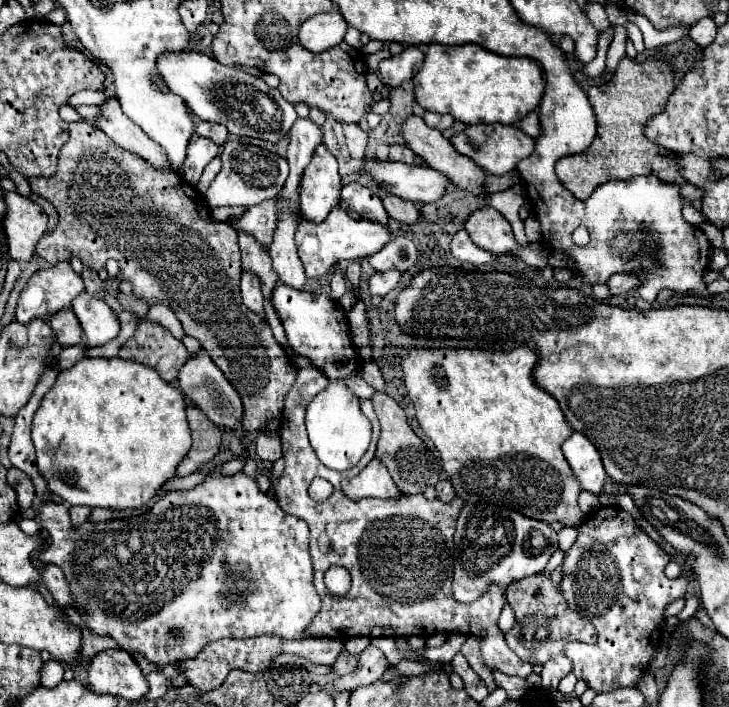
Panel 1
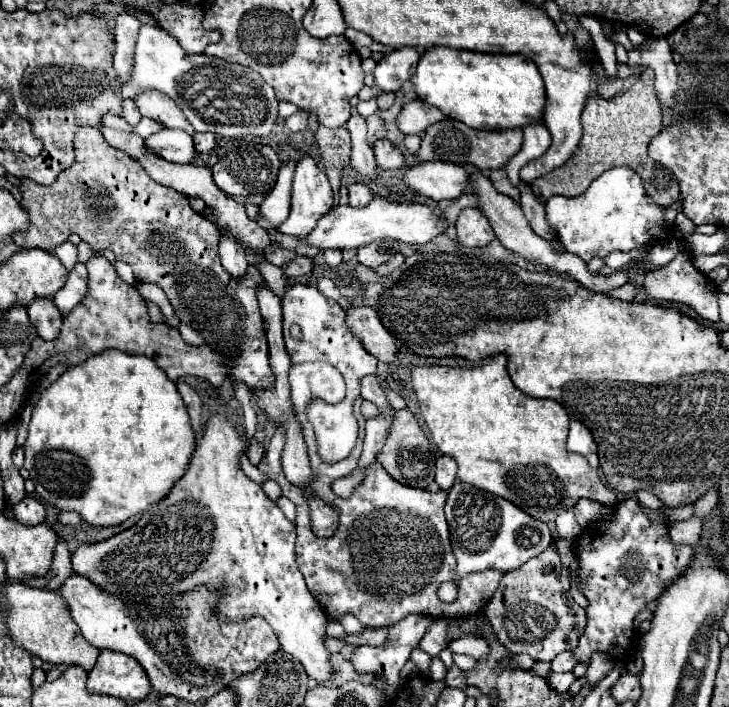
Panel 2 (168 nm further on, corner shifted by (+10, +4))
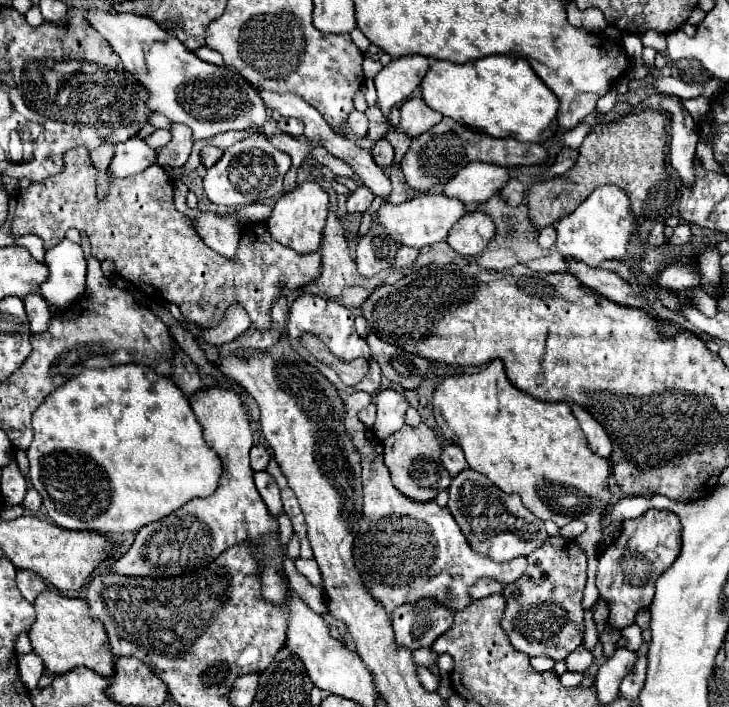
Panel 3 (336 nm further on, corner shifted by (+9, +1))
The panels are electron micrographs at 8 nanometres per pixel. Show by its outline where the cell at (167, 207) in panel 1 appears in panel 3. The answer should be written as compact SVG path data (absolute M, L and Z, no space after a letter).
M86 146L72 148L64 156L64 172L58 176L52 176L50 180L44 180L42 184L30 184L30 188L18 194L14 218L10 224L12 236L20 238L24 234L36 234L44 240L44 248L50 250L58 242L64 240L64 232L68 228L78 228L80 232L86 232L90 244L92 244L92 256L98 260L114 260L116 274L138 286L146 296L158 296L168 300L170 304L176 304L182 312L182 316L202 328L216 328L222 320L226 310L232 304L240 304L248 316L254 328L266 330L270 326L270 308L278 296L286 296L288 292L306 286L314 282L320 276L322 262L320 254L298 254L276 240L270 238L270 232L266 232L266 224L248 224L242 230L240 250L234 260L226 260L218 256L212 248L206 246L206 242L200 238L200 234L194 230L194 222L180 214L174 208L172 202L172 180L162 172L162 166L152 164L144 172L128 178L110 178L110 190L106 198L98 198L98 174L100 170L90 160L90 150Z

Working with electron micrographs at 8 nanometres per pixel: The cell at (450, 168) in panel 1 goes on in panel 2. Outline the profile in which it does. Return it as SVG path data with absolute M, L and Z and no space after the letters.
M465 165L465 167L469 169L471 179L473 179L473 183L471 183L471 185L473 185L473 193L479 197L479 209L481 209L481 211L485 213L485 217L489 219L489 223L491 223L491 227L493 227L497 239L499 239L509 251L519 253L519 255L523 255L527 261L531 261L531 263L535 263L535 265L543 265L543 267L549 269L549 271L567 273L569 277L573 277L575 281L579 281L585 289L591 289L591 291L597 291L597 293L609 293L611 289L617 289L617 287L621 287L621 285L627 283L629 277L627 277L625 271L615 271L615 273L611 273L611 275L591 273L591 271L587 269L587 263L585 263L581 257L577 257L577 255L573 255L573 253L567 253L567 251L563 251L563 253L555 251L549 241L545 241L545 239L541 239L537 233L533 233L533 229L529 227L529 221L525 219L525 215L523 215L523 211L521 211L521 207L519 207L517 201L513 201L513 199L507 197L507 195L497 193L495 187L491 185L491 181L489 181L487 177L483 177L475 167L471 167L471 165Z

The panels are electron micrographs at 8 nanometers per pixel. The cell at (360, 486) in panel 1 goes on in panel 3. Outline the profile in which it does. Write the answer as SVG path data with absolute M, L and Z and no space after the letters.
M380 390L374 400L378 412L372 430L376 440L384 442L404 426L404 412L408 408L408 400L404 398L404 394L398 394L394 390Z

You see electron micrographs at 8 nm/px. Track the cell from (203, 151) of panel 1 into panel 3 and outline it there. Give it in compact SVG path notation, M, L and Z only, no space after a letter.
M134 136L126 142L116 144L110 172L112 172L112 176L118 176L118 178L132 176L132 174L138 174L144 168L152 166L156 162L156 158L158 158L158 150L150 148L146 144L146 140Z

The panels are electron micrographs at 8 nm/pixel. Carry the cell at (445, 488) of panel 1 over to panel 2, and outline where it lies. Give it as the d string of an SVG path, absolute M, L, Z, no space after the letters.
M439 457L437 459L437 475L435 475L435 481L439 483L439 487L443 491L449 491L451 485L455 483L457 479L457 463L453 461L453 457Z

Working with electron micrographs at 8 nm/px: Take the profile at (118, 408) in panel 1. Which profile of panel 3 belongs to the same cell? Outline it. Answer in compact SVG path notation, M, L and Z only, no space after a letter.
M122 364L122 366L110 366L110 368L84 368L78 376L70 378L62 388L56 388L42 406L32 416L32 428L34 428L34 440L28 448L28 460L30 460L30 482L42 496L42 504L60 528L66 530L90 530L90 532L102 532L102 534L122 534L122 532L136 532L142 526L156 522L164 518L166 514L178 510L186 500L196 496L210 496L218 484L218 476L222 472L222 466L218 462L218 456L212 448L206 446L200 424L190 408L190 402L186 396L182 396L182 390L174 386L172 380L162 380L154 374L152 368L144 364Z

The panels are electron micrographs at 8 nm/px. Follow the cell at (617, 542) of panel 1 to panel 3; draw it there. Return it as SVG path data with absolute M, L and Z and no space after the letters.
M646 510L640 518L624 524L620 534L610 546L600 548L596 586L600 598L608 604L608 626L626 628L634 624L634 616L640 608L648 608L654 598L654 580L664 574L678 558L682 550L682 526L680 518L670 510Z

